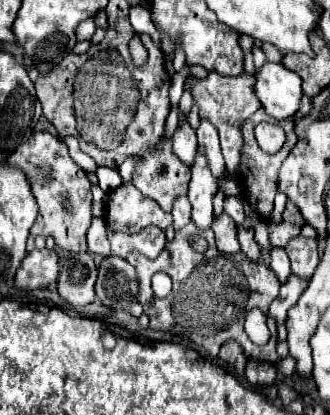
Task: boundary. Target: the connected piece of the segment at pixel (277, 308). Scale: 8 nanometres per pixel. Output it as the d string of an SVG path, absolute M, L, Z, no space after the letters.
M292 275L282 287L280 287L280 295L272 301L270 305L270 317L274 317L276 325L282 325L286 321L286 311L298 301L298 297L304 293L306 289L306 281Z

